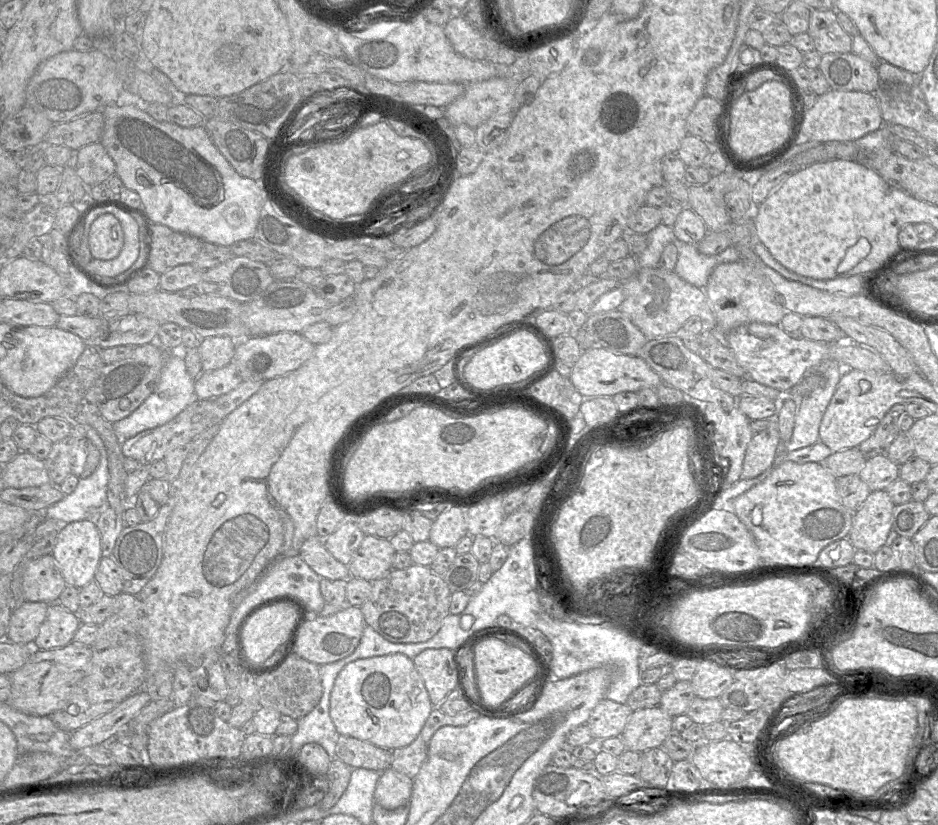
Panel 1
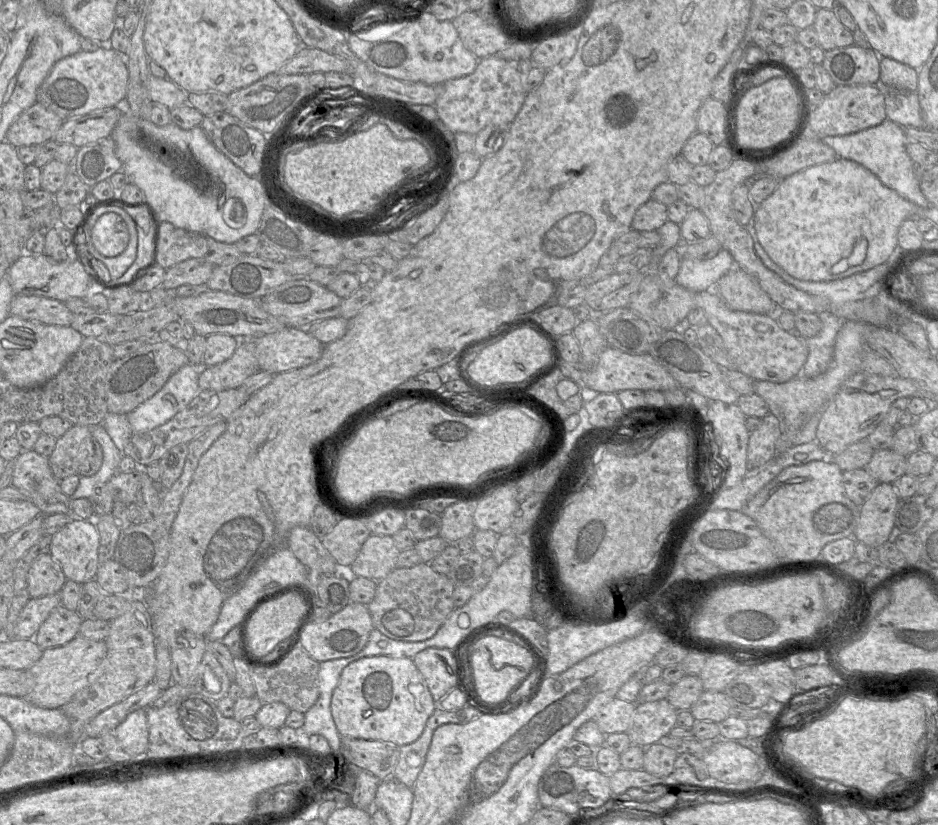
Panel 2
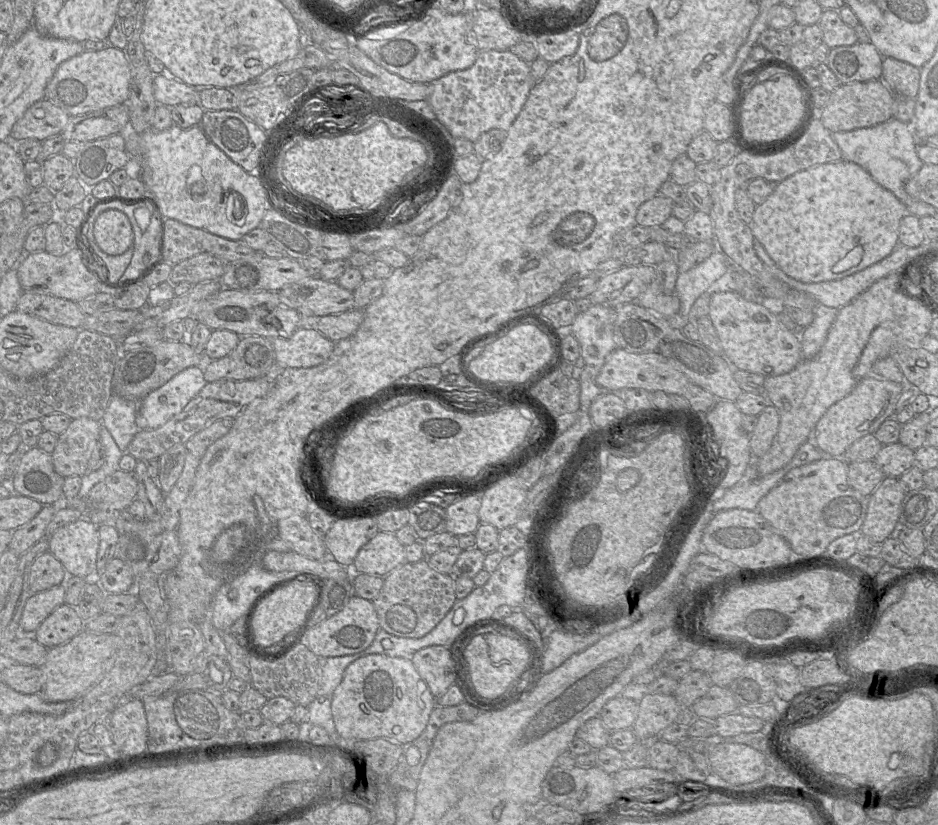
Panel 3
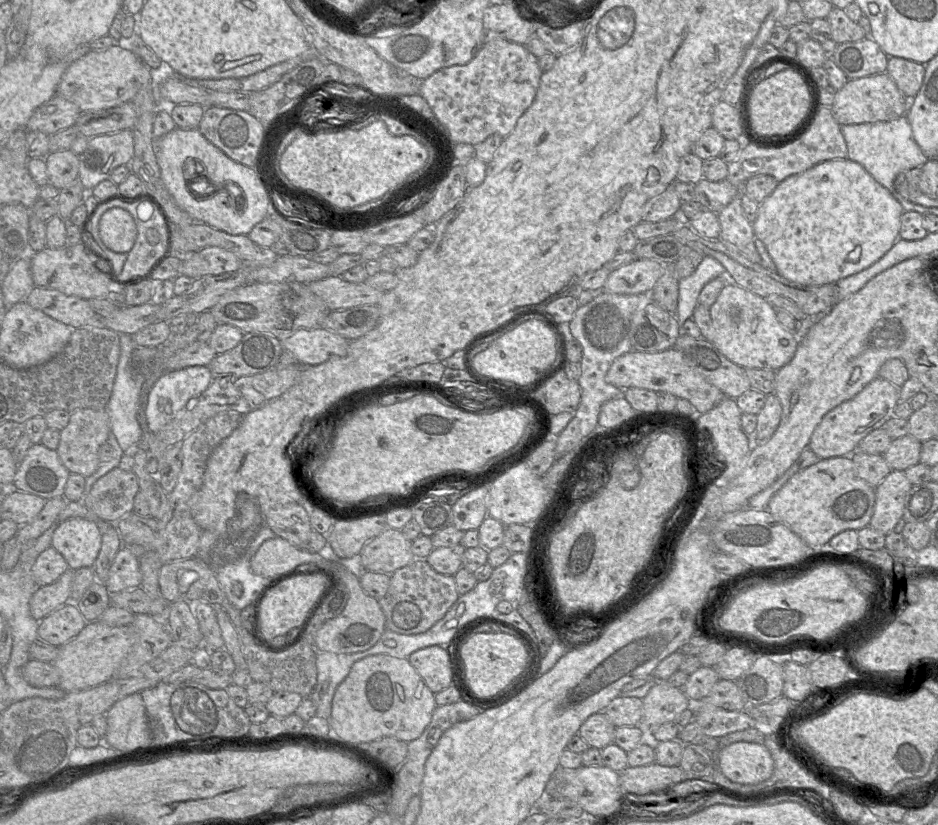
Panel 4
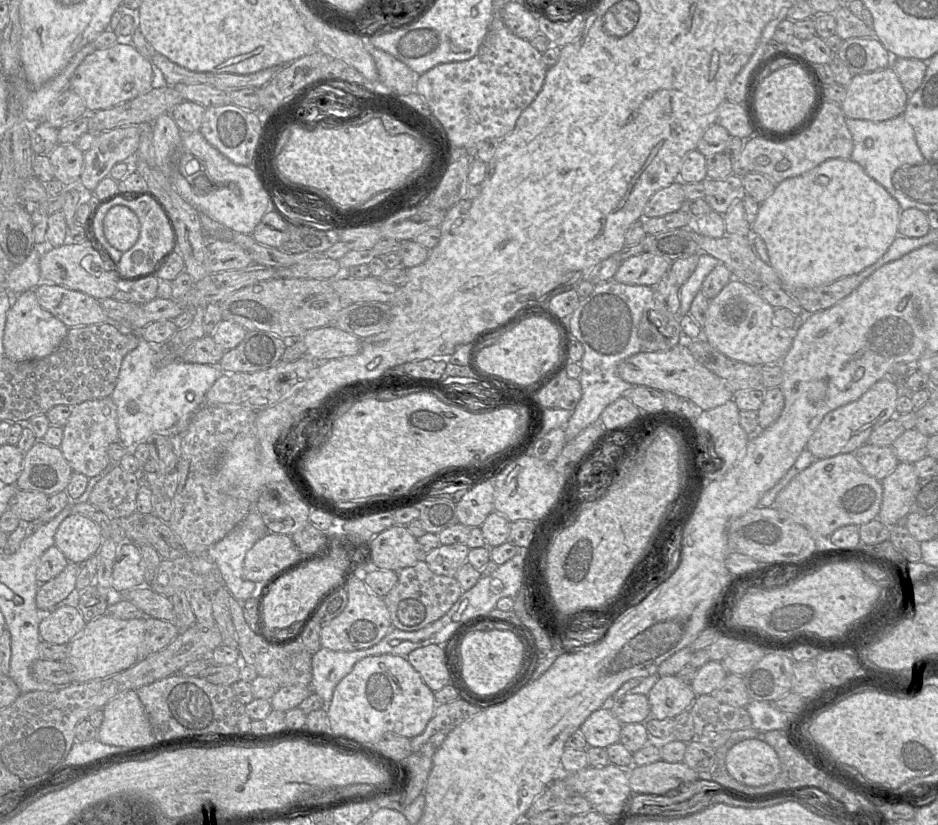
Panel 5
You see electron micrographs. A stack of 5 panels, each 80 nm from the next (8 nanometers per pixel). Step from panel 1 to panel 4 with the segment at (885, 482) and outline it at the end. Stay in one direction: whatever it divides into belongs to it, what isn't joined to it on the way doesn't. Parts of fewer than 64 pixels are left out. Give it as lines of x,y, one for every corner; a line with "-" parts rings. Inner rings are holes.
910,434
893,439
883,454
891,470
906,470
920,462
922,443

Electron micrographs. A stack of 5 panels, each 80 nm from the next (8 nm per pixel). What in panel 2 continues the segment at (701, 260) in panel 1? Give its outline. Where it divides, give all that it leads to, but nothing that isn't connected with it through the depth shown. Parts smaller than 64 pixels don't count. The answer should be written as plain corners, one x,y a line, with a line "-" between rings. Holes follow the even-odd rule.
724,249
705,261
682,258
675,281
692,292
713,290
717,281
734,267
733,257

